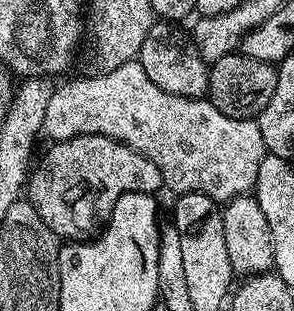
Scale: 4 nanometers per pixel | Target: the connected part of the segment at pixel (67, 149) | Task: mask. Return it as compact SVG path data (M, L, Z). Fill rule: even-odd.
M79 135L75 139L54 141L48 147L45 158L38 165L36 162L27 182L27 200L58 239L80 242L86 236L85 229L96 221L109 220L115 203L123 195L156 194L162 188L159 167L122 141L103 135Z

